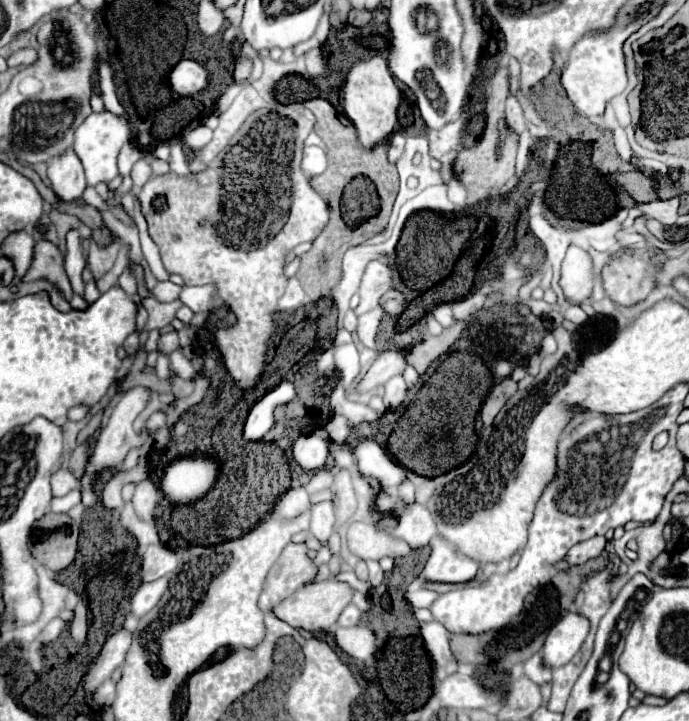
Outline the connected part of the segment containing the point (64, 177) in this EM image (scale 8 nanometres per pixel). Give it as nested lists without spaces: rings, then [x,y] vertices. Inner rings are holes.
[[[66,150],[48,164],[48,178],[58,202],[74,202],[86,188],[82,164],[72,150]]]

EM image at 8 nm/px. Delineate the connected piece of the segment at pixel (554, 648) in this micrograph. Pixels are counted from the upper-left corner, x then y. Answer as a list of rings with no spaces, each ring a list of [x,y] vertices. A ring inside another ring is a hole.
[[[568,612],[548,632],[548,638],[542,648],[544,664],[564,666],[566,662],[570,662],[578,654],[588,632],[590,632],[588,618],[584,618],[584,614],[578,612]]]

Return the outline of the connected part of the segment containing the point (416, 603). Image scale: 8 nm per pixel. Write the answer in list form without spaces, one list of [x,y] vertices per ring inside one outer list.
[[[416,578],[406,588],[406,592],[404,592],[404,600],[412,606],[413,614],[419,623],[419,628],[420,624],[424,624],[424,622],[438,622],[438,620],[434,620],[434,616],[430,612],[432,604],[438,596],[436,596],[436,592],[430,592],[430,590],[420,588],[422,582],[424,582],[424,578]]]

